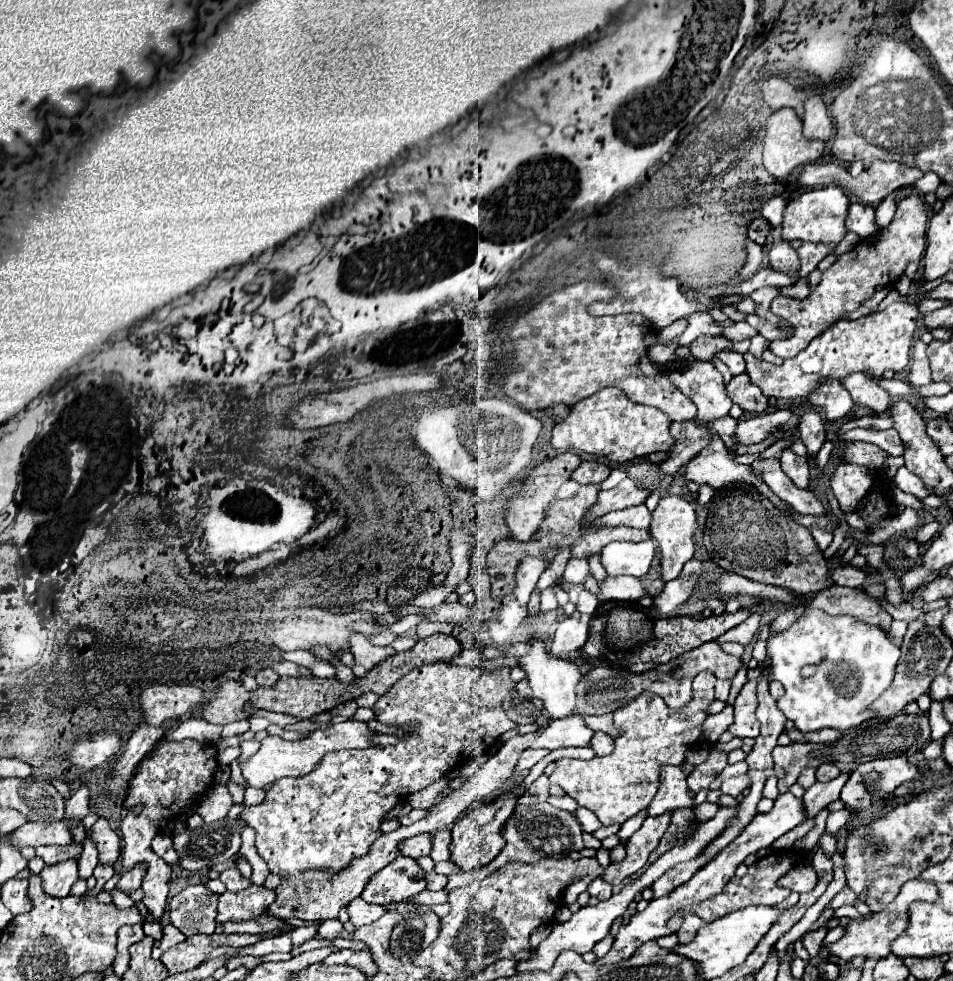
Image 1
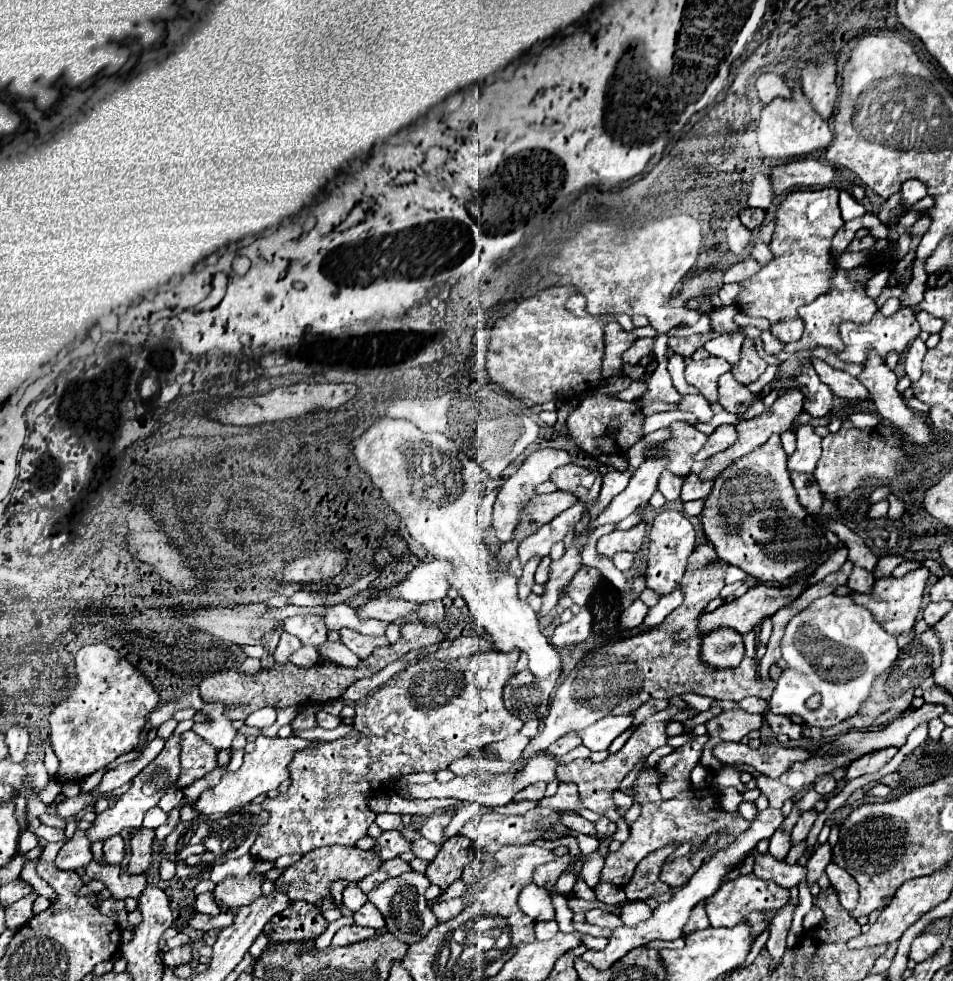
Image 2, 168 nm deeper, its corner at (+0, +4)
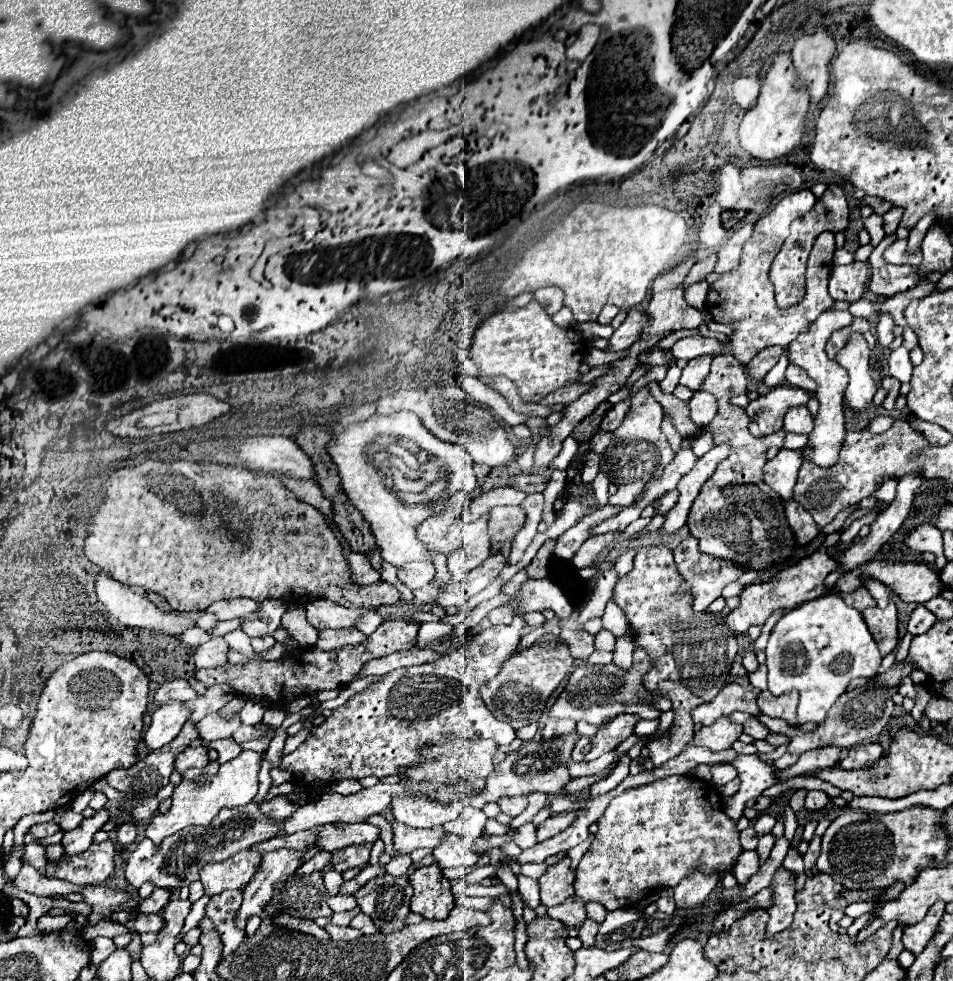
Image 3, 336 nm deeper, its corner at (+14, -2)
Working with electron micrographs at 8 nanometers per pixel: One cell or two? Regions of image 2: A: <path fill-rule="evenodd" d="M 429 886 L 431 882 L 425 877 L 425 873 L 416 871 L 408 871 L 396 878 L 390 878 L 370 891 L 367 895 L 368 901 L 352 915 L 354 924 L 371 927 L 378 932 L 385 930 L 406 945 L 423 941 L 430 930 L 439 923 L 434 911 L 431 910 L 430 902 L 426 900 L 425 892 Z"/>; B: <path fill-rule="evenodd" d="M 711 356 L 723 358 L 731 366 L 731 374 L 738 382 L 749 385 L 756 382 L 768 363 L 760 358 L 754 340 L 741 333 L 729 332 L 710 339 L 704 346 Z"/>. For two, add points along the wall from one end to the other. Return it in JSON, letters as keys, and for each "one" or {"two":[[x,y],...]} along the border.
{"A":{"two":[[368,901],[381,914],[384,921],[384,929]]},"B":{"two":[[745,337],[740,347],[739,362],[731,367]]}}

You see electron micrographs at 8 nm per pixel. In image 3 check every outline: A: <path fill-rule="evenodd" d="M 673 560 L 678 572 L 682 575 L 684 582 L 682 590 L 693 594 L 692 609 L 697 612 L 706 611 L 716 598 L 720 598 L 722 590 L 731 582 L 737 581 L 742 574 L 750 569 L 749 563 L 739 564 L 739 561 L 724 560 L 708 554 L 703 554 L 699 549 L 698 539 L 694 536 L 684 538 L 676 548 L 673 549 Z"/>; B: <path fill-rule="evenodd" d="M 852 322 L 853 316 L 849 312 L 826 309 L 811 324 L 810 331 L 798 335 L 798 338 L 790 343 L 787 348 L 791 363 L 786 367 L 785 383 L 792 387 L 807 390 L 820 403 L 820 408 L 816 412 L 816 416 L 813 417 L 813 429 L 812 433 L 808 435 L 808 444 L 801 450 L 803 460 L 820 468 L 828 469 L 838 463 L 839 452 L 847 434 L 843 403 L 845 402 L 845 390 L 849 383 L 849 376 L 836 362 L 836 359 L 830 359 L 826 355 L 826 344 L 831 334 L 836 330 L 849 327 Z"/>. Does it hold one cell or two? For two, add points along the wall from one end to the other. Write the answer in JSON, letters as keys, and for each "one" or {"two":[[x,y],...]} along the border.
{"A":"one","B":{"two":[[791,363],[793,362],[802,368],[814,382],[815,387],[812,393]]}}

